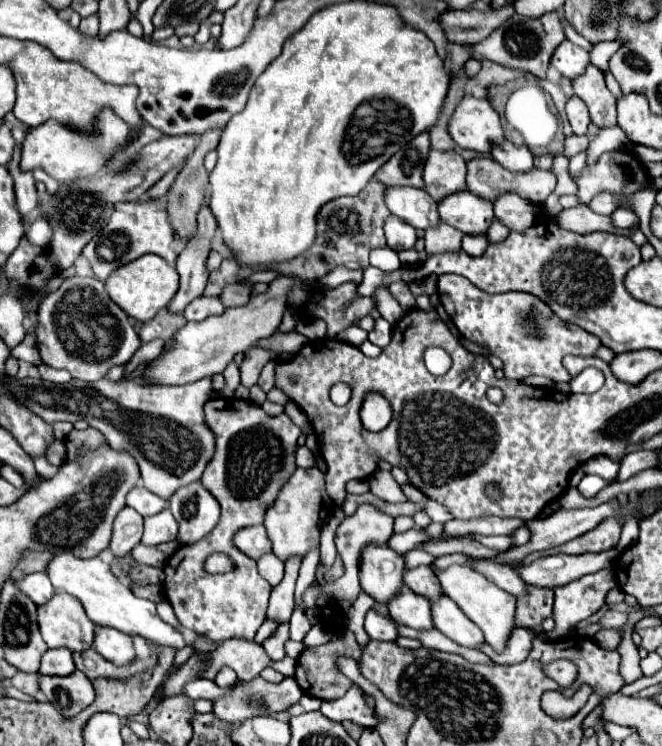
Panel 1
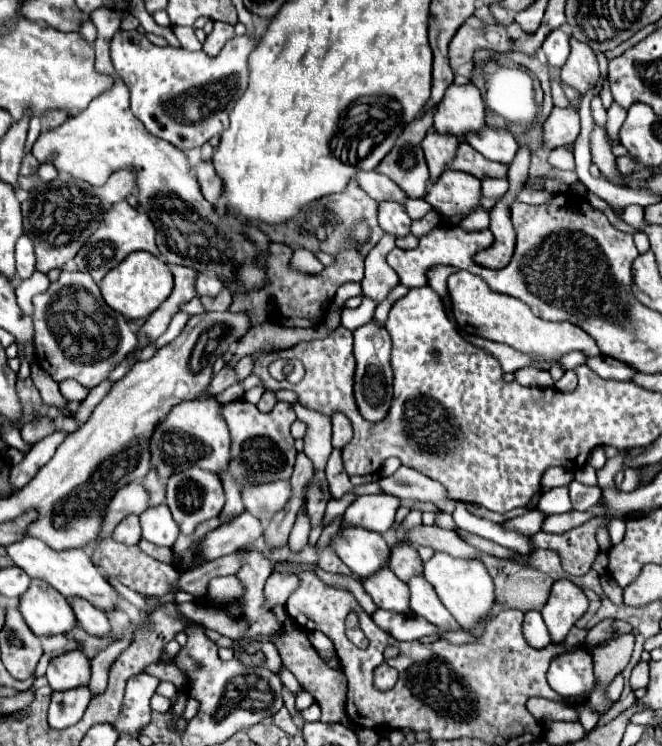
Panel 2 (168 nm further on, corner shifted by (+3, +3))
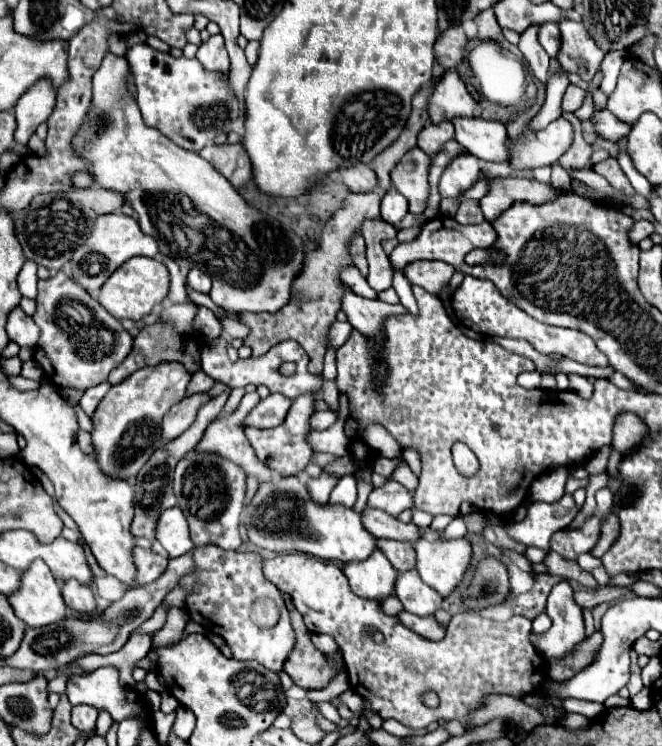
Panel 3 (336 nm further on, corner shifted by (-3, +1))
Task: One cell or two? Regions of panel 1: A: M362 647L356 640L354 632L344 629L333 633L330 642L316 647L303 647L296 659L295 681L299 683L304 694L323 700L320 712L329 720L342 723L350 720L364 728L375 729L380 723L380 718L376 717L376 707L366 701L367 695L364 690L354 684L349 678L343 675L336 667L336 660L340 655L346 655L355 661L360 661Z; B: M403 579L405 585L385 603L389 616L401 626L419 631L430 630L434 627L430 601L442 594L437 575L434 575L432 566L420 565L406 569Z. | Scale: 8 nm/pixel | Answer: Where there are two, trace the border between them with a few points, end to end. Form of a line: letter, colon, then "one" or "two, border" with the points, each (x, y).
A: two, border (353, 684), (340, 697), (323, 701)
B: two, border (405, 585), (418, 593), (430, 600)

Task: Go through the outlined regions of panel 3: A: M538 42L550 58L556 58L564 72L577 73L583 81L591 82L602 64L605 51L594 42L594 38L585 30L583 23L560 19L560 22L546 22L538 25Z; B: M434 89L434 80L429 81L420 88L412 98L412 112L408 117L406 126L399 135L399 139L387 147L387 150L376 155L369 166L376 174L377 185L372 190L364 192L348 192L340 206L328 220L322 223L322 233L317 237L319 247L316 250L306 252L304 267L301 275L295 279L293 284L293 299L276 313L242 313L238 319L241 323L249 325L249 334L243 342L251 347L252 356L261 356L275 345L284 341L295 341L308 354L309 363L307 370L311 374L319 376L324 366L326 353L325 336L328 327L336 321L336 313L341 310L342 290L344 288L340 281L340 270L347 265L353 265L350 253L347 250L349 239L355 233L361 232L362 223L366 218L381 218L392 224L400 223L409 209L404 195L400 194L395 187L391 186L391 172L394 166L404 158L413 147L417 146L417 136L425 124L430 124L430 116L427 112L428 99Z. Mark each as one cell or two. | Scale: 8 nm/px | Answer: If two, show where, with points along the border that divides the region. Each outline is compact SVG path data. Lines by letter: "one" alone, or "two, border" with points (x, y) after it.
A: two, border (557, 22), (559, 50), (555, 57)
B: two, border (390, 185), (379, 201), (379, 215), (381, 217)

